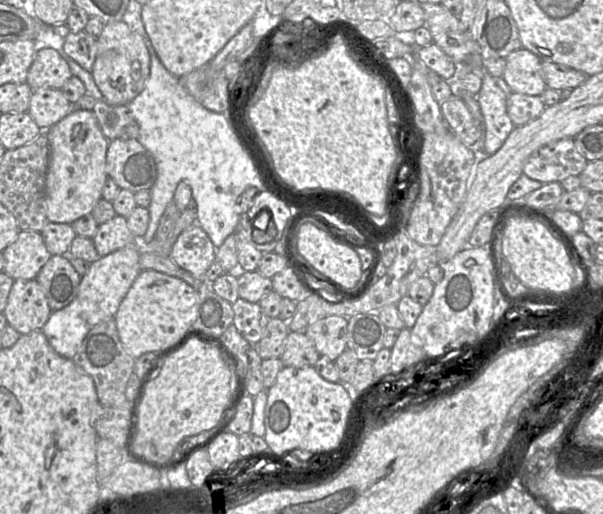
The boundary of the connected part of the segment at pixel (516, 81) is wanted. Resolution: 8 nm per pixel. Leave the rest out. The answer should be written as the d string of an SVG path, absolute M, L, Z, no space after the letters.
M520 48L505 57L502 78L512 92L540 96L547 88L542 76L542 62L531 51Z

